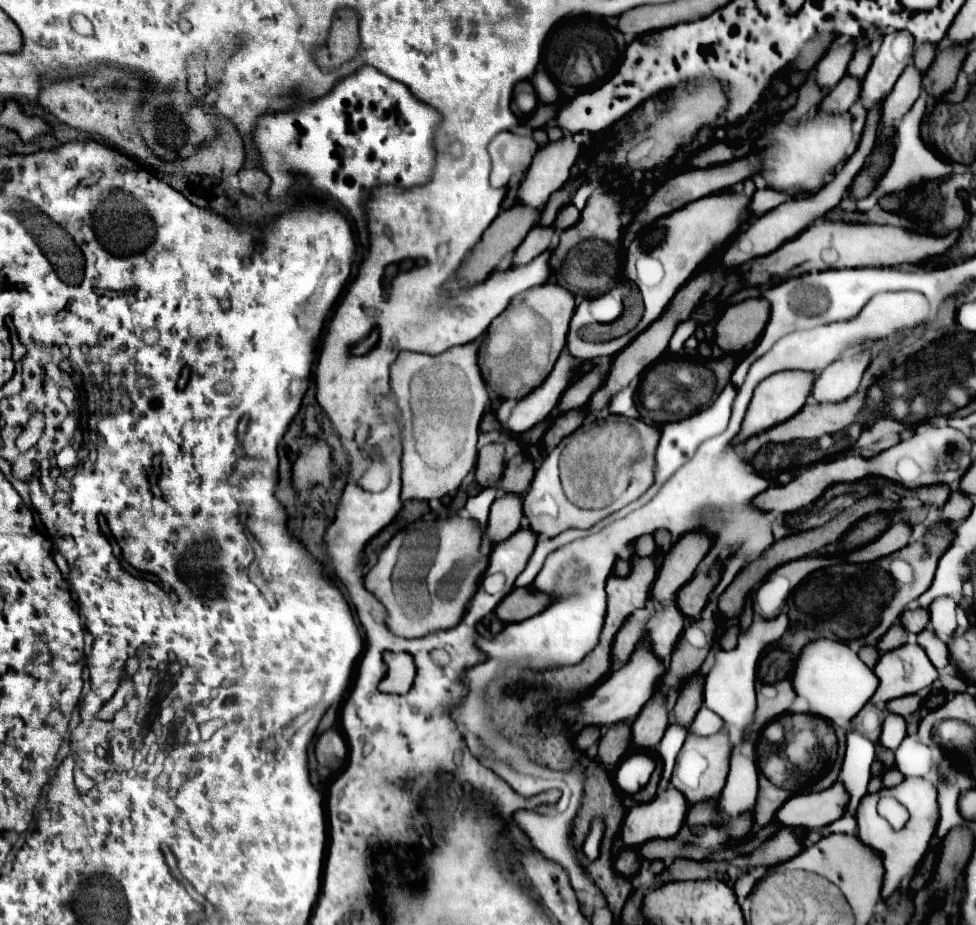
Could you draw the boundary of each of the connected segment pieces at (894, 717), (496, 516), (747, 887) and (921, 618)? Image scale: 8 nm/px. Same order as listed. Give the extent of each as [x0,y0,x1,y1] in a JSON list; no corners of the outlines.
[[880,712,906,750],[486,494,522,542],[733,873,757,902],[900,608,930,632]]

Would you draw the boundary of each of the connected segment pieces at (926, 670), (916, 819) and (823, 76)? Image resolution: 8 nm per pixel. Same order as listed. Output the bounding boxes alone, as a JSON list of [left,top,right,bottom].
[[872,644,936,708],[856,776,938,902],[816,40,856,88]]

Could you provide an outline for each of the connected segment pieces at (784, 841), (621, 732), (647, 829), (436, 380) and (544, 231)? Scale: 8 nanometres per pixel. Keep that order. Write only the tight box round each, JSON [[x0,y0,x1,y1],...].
[[732,826,802,866],[598,722,632,768],[622,788,688,846],[390,342,488,500],[512,226,554,264]]

